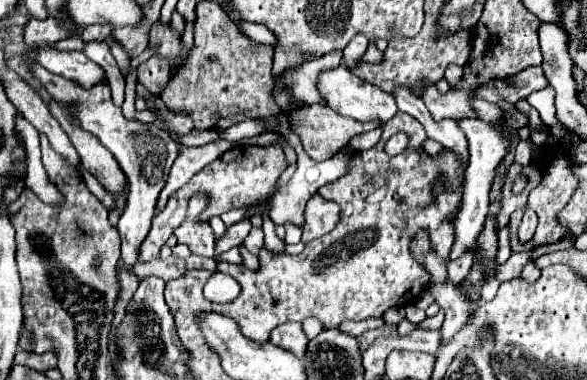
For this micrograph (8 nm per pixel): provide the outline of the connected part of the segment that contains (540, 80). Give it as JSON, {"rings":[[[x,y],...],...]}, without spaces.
{"rings":[[[527,67],[517,75],[511,75],[507,79],[495,79],[495,81],[489,81],[487,85],[477,87],[475,97],[489,101],[503,111],[501,103],[517,105],[521,99],[527,99],[533,91],[545,89],[547,85],[549,81],[541,67]]]}

